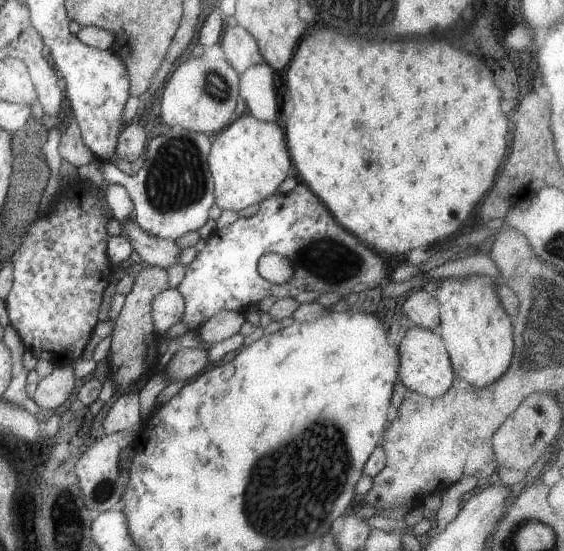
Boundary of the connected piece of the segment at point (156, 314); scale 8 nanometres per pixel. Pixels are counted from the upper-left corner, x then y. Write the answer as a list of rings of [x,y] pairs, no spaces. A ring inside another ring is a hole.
[[[177,288],[160,291],[151,300],[151,317],[155,332],[159,337],[165,336],[166,330],[181,321],[184,308],[183,296]]]

